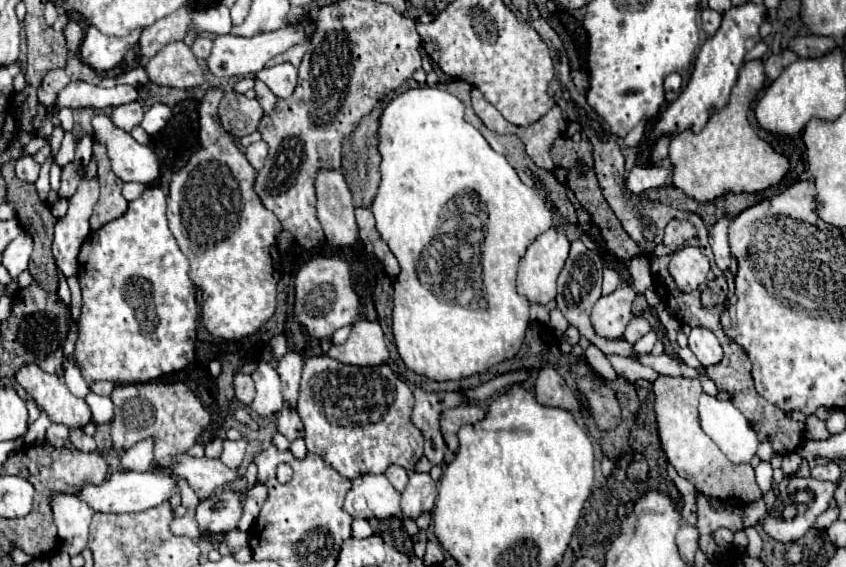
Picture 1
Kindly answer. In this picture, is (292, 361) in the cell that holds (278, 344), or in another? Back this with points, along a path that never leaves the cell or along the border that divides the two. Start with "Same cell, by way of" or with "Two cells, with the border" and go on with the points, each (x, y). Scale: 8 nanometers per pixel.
Two cells, with the border (275, 368), (277, 362), (280, 360), (280, 357), (283, 357), (284, 353), (286, 353), (287, 348)

